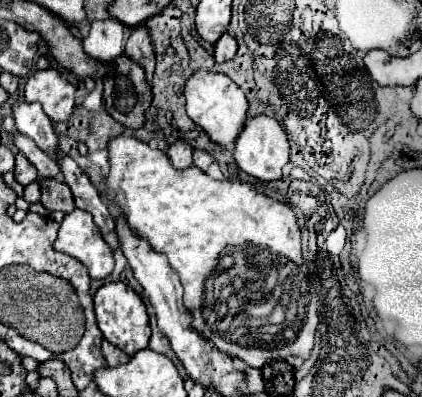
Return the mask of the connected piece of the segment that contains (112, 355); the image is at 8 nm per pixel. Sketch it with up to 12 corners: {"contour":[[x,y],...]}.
{"contour":[[101,342],[109,366],[119,366],[129,360],[129,356],[115,344]]}

